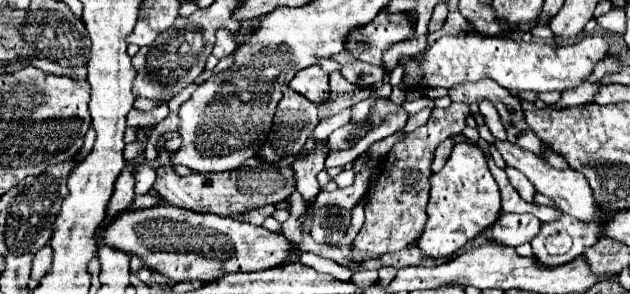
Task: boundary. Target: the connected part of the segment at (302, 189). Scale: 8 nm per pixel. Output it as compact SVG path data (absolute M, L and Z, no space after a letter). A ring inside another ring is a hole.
M309 138L307 144L305 144L305 150L309 150L309 156L303 156L301 160L293 162L293 172L295 172L295 190L303 196L305 202L311 202L319 192L319 182L317 182L317 174L325 168L323 162L325 162L325 156L327 156L327 150L319 150L319 152L313 152L315 148L315 140Z

